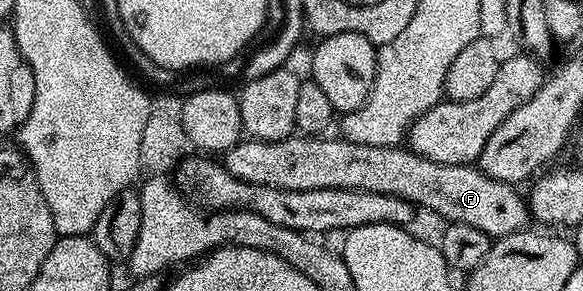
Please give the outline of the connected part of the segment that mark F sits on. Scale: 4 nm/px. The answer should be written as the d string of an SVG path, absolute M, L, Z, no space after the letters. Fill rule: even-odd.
M292 136L276 142L241 140L234 148L222 155L221 161L228 172L249 184L281 188L282 190L316 190L317 188L337 188L338 190L364 190L397 196L410 202L420 211L432 210L444 223L469 224L469 228L481 228L491 239L504 238L529 226L529 202L518 194L509 182L493 180L485 176L478 165L450 166L425 160L425 156L415 154L410 148L399 146L370 146L353 144L342 136Z

